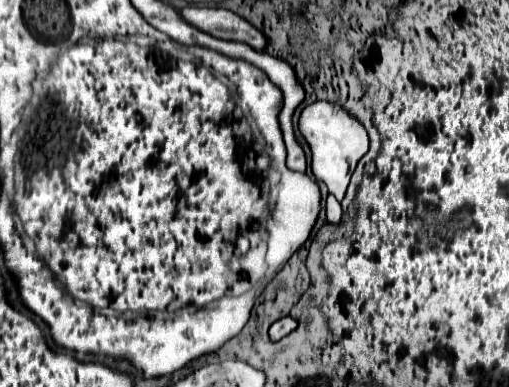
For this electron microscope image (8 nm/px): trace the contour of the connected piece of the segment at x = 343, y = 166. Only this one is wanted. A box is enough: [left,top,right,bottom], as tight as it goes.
[299,101,369,201]

